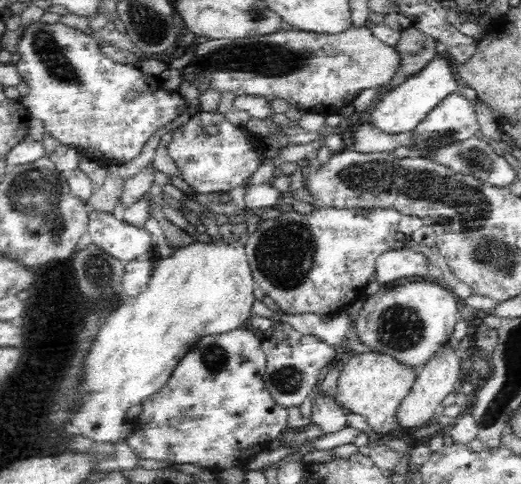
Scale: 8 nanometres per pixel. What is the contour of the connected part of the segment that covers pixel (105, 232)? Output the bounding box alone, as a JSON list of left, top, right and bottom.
[85,203,154,265]

